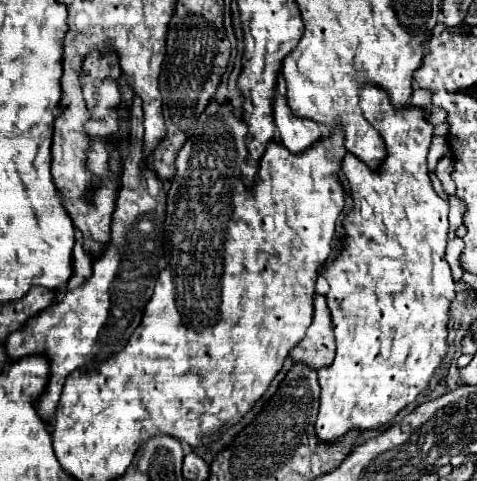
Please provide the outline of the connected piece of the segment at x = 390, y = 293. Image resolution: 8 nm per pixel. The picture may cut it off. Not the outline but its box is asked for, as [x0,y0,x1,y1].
[316,83,456,441]

